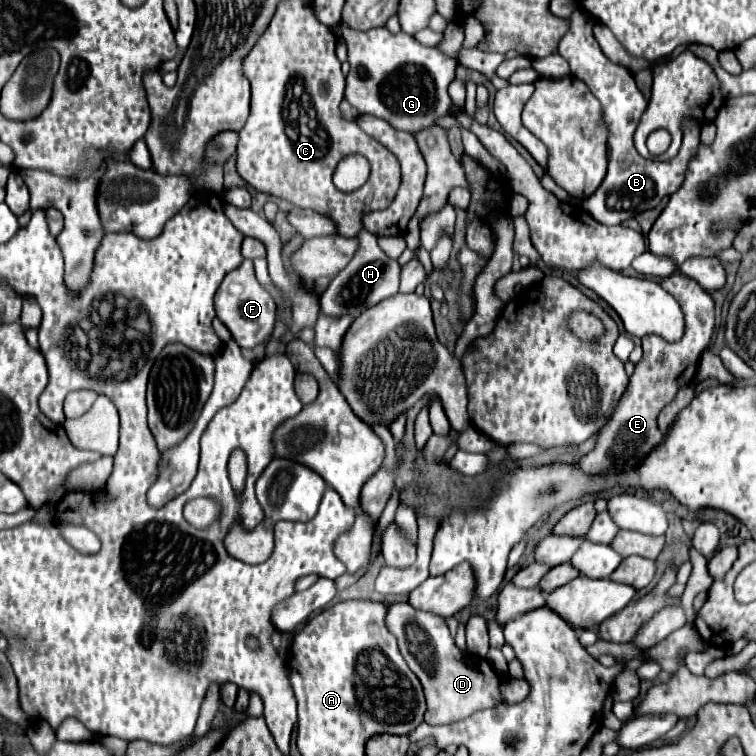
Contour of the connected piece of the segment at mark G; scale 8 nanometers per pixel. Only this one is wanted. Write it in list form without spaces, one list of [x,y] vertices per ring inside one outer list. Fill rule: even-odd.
[[[342,23],[342,33],[348,33],[348,63],[346,101],[360,113],[388,121],[398,131],[412,135],[438,125],[440,117],[452,115],[452,99],[448,85],[456,77],[456,59],[444,55],[438,47],[424,47],[406,33],[392,35],[388,29],[354,31]]]

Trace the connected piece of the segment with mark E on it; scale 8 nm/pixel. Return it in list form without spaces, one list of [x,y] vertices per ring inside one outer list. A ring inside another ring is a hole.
[[[674,273],[662,279],[660,287],[664,287],[664,291],[668,291],[682,307],[684,321],[686,321],[684,337],[676,343],[668,343],[666,339],[658,335],[642,337],[644,355],[640,363],[636,365],[630,377],[630,383],[616,411],[612,413],[612,419],[600,429],[596,447],[590,453],[582,455],[580,461],[576,463],[576,467],[580,467],[580,471],[584,471],[590,477],[596,477],[596,475],[616,477],[622,473],[636,471],[640,463],[648,457],[648,453],[652,453],[652,449],[664,443],[664,435],[658,429],[658,415],[668,403],[672,403],[680,387],[686,387],[688,383],[694,381],[700,355],[710,345],[714,325],[716,325],[714,299],[708,293],[704,293],[696,281],[692,281],[690,277],[682,273]]]

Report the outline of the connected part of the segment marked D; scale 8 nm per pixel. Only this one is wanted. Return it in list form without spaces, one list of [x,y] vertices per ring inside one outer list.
[[[394,603],[388,609],[386,625],[396,635],[400,653],[424,687],[424,697],[428,703],[426,723],[450,725],[486,707],[492,709],[506,703],[500,693],[500,675],[486,659],[470,655],[468,651],[460,651],[444,619],[426,611],[416,611],[408,603]]]

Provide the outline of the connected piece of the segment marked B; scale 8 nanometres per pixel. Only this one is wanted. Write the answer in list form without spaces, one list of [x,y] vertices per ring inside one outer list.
[[[576,9],[570,15],[570,31],[560,41],[558,53],[568,61],[570,73],[574,77],[578,77],[580,81],[584,81],[588,85],[588,89],[592,91],[592,95],[602,103],[602,119],[608,129],[608,141],[606,141],[608,173],[606,173],[602,185],[596,189],[596,193],[592,193],[588,199],[582,201],[582,207],[596,221],[600,221],[604,225],[620,225],[622,221],[626,221],[646,209],[656,207],[662,201],[662,197],[674,193],[680,187],[680,183],[684,179],[686,165],[688,165],[690,157],[696,153],[696,147],[700,143],[700,125],[692,117],[682,119],[682,127],[688,127],[688,131],[684,131],[684,141],[682,141],[680,153],[666,163],[660,163],[656,159],[644,159],[640,153],[636,153],[632,135],[634,135],[648,101],[642,95],[642,91],[636,87],[632,71],[628,71],[622,65],[612,63],[600,51],[600,45],[596,43],[594,35],[592,35],[592,27],[594,27],[594,21],[590,19],[590,15],[586,15],[582,9]]]

